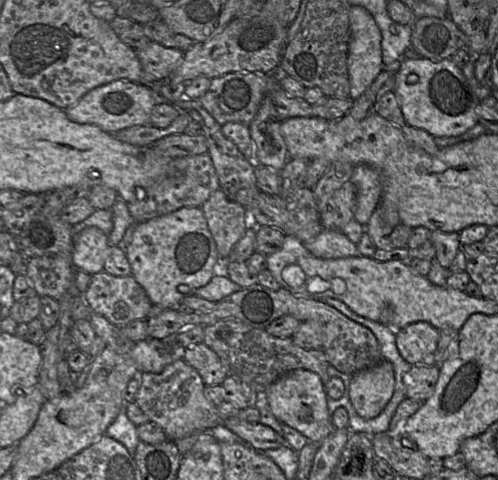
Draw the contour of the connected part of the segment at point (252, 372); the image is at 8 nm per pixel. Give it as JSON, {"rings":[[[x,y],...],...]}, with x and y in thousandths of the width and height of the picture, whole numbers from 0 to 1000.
{"rings":[[[458,663],[410,681],[408,715],[438,740],[458,783],[478,783],[522,821],[530,821],[566,781],[594,769],[637,777],[663,829],[679,833],[691,821],[687,790],[659,781],[657,767],[663,756],[651,731],[606,725],[594,719],[584,702],[558,704],[542,698],[532,685],[508,683],[478,665]]]}

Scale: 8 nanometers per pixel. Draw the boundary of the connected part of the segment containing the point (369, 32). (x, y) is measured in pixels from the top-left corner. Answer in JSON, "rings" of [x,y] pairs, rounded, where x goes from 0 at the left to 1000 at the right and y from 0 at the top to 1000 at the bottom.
{"rings":[[[703,15],[699,146],[703,206],[713,210],[769,148],[765,65],[731,15]]]}

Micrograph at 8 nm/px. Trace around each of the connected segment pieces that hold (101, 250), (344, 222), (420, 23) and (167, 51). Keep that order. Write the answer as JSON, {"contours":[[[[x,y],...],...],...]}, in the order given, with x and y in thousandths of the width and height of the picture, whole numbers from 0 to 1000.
{"contours":[[[[191,471],[175,473],[149,492],[145,552],[183,575],[205,567],[219,515],[217,490]]],[[[701,377],[647,410],[637,421],[637,435],[651,477],[687,483],[717,513],[735,473],[713,458],[713,427],[715,390]]],[[[902,33],[835,40],[825,85],[839,115],[869,127],[904,123],[922,102],[940,102],[938,75]]],[[[307,85],[269,104],[291,152],[319,169],[337,169],[369,119],[369,108]]]]}

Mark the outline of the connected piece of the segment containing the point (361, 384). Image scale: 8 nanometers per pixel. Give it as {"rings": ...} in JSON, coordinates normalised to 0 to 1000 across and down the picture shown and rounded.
{"rings":[[[769,748],[757,760],[707,781],[703,833],[715,858],[731,873],[759,867],[789,825],[791,767]]]}

